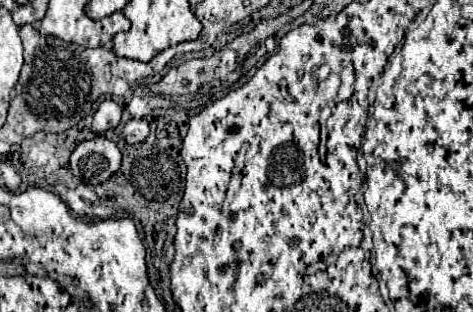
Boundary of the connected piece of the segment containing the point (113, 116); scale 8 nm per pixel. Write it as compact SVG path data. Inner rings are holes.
M105 99L105 101L99 105L99 109L95 111L95 115L93 115L91 131L97 133L97 135L101 135L101 133L105 133L107 129L117 127L119 121L121 121L121 107L119 107L115 101Z

